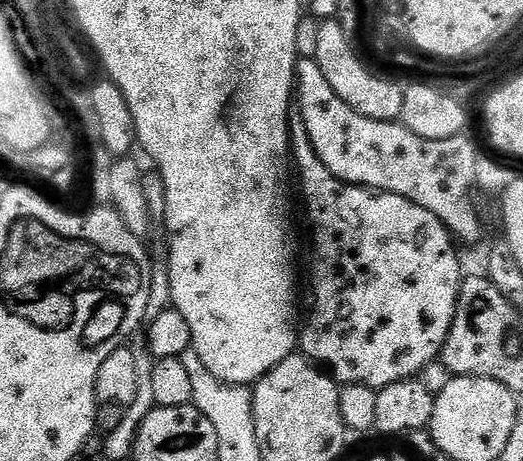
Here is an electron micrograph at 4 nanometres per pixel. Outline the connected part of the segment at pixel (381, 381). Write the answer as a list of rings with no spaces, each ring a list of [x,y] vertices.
[[[299,115],[294,116],[291,121],[291,161],[295,166],[296,176],[297,173],[301,176],[301,193],[305,196],[305,205],[309,208],[309,221],[313,224],[313,314],[300,330],[300,352],[310,361],[328,370],[333,380],[341,385],[366,385],[378,390],[391,383],[416,378],[432,361],[436,362],[440,358],[441,348],[455,319],[463,272],[461,273],[461,261],[457,258],[458,246],[453,234],[440,219],[431,215],[431,211],[427,211],[427,207],[419,207],[419,203],[411,203],[411,199],[394,193],[365,189],[361,185],[348,185],[335,175],[331,175],[331,171],[327,171],[323,159],[319,159],[315,147],[309,142],[309,133],[305,130],[305,124]]]

